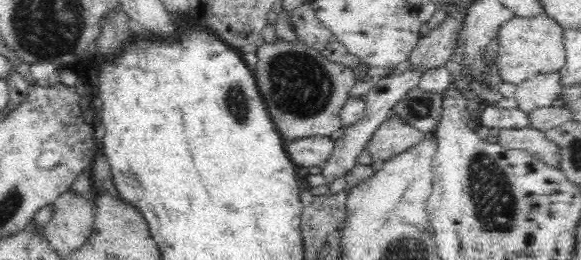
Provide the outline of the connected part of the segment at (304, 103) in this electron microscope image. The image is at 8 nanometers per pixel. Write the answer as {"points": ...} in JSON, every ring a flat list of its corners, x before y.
{"points":[[279,40,276,43,261,43,256,54,259,58,259,63,254,69,256,82,258,82,262,99,284,143,289,144,308,137,330,138,330,135,341,127,340,113,344,103,350,98,348,95,350,89,355,84,354,74,349,69,328,61,317,51,298,41,286,43]]}

